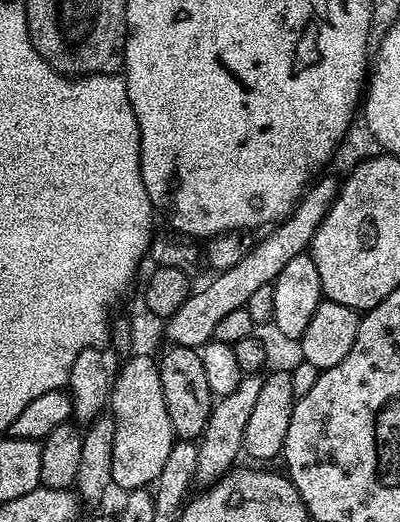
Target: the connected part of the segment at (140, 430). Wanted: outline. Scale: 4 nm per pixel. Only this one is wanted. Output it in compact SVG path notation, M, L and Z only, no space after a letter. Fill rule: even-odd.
M139 354L117 370L111 387L109 410L117 424L117 437L113 440L113 480L116 487L123 492L150 487L177 441L175 429L171 427L169 420L169 412L165 408L165 392L161 388L159 363L154 357L151 359L147 354Z

